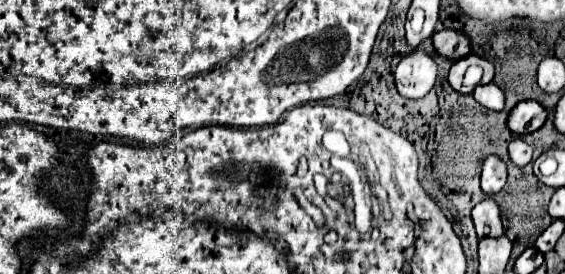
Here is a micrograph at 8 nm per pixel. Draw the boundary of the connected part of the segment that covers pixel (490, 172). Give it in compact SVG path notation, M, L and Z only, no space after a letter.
M491 154L485 158L483 162L483 170L481 170L481 188L485 194L497 194L503 186L505 186L505 180L507 180L507 164Z

